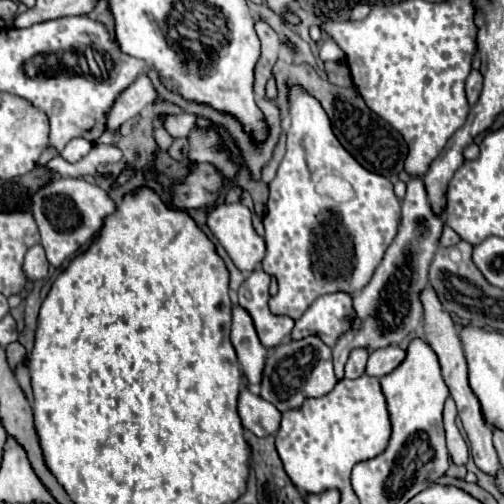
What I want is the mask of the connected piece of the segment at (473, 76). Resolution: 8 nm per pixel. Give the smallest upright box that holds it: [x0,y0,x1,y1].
[465,70,483,106]

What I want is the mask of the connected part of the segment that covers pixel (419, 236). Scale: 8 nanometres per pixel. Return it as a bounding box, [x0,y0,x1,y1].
[333,171,443,378]

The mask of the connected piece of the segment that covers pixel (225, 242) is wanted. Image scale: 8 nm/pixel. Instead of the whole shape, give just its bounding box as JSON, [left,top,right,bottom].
[207,204,265,274]

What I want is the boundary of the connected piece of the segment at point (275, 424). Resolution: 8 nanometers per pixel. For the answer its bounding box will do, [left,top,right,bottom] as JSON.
[239,388,281,438]

